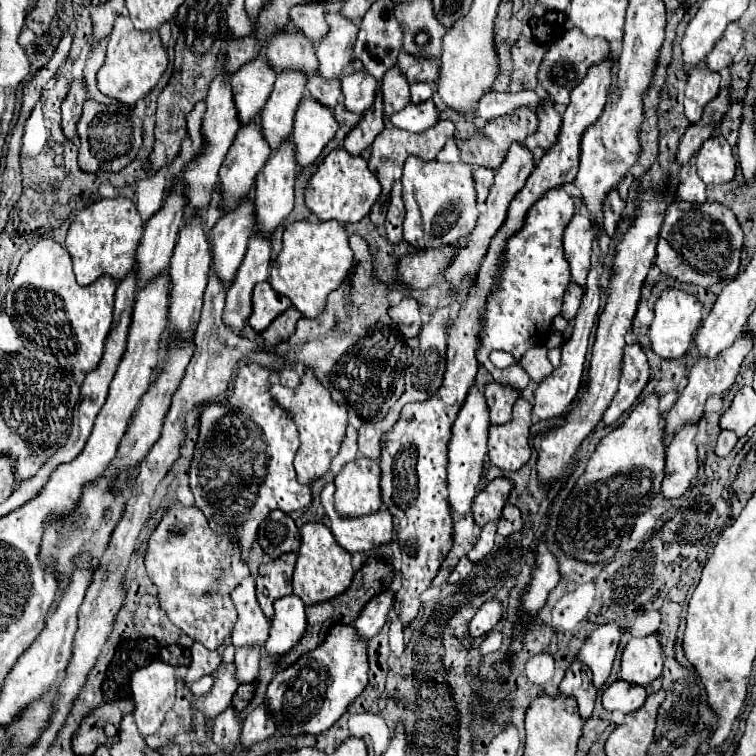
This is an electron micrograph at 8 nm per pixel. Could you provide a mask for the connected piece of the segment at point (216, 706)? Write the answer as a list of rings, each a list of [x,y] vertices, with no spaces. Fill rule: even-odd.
[[[221,663],[211,675],[215,677],[215,683],[209,689],[209,693],[195,697],[195,701],[193,701],[193,705],[209,721],[215,719],[217,715],[221,715],[229,707],[231,697],[233,697],[235,689],[239,687],[239,683],[235,679],[235,663]]]

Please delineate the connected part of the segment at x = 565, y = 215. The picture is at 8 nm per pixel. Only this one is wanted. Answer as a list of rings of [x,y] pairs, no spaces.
[[[561,187],[547,191],[529,209],[525,227],[519,233],[515,233],[515,237],[511,237],[511,241],[507,243],[501,289],[499,293],[493,293],[491,301],[487,303],[487,313],[483,319],[485,327],[479,345],[479,363],[489,369],[495,381],[509,383],[519,391],[525,389],[529,383],[527,371],[519,363],[513,363],[507,369],[497,369],[489,361],[489,353],[495,349],[507,351],[515,357],[515,361],[519,361],[529,347],[545,345],[551,321],[555,315],[561,313],[563,293],[571,283],[569,263],[563,255],[561,235],[573,215],[573,199]]]

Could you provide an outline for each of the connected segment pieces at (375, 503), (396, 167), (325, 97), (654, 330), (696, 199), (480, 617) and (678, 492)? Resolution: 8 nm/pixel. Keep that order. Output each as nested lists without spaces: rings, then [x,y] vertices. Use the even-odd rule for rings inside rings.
[[[359,457],[335,477],[335,509],[341,517],[363,517],[381,509],[379,465]]]
[[[439,121],[439,123],[435,123],[431,129],[427,129],[425,133],[417,133],[417,135],[407,133],[407,131],[403,131],[403,129],[395,129],[395,127],[385,127],[385,129],[377,135],[377,139],[375,139],[373,145],[371,145],[371,157],[369,157],[369,161],[367,161],[367,163],[369,163],[369,169],[373,171],[373,175],[379,179],[379,183],[381,183],[381,187],[383,187],[383,191],[381,191],[381,195],[379,195],[379,199],[377,199],[377,203],[373,205],[373,209],[371,209],[371,213],[369,213],[369,217],[371,217],[371,221],[373,221],[375,225],[381,225],[381,223],[385,221],[389,191],[391,191],[393,181],[401,179],[401,171],[403,171],[405,159],[407,159],[409,155],[417,155],[417,157],[421,157],[421,159],[425,159],[425,161],[433,161],[433,159],[437,157],[437,153],[443,149],[443,145],[447,143],[447,139],[453,137],[453,131],[455,131],[455,125],[453,125],[451,121]]]
[[[313,73],[309,77],[307,89],[317,101],[323,101],[323,105],[335,107],[337,101],[339,101],[339,95],[341,95],[341,81],[339,79],[327,81],[327,79],[321,77],[321,73]]]
[[[667,289],[655,305],[655,317],[649,327],[649,339],[651,339],[651,351],[659,355],[661,359],[679,359],[687,353],[689,343],[697,327],[701,325],[703,317],[703,305],[689,293],[677,291],[677,289]]]
[[[691,167],[687,177],[679,183],[675,195],[679,201],[675,199],[667,207],[659,233],[655,265],[667,277],[699,287],[709,287],[733,279],[739,273],[739,255],[743,247],[743,231],[735,213],[723,203],[705,201],[705,183],[699,179],[695,167]]]
[[[497,599],[485,601],[485,603],[479,607],[479,611],[475,613],[475,617],[469,621],[469,635],[475,637],[475,639],[487,635],[487,633],[499,623],[501,617],[503,617],[503,607],[501,607],[501,603],[499,603]]]
[[[697,423],[683,425],[671,443],[667,445],[667,461],[665,461],[665,479],[663,479],[663,495],[667,499],[681,497],[689,489],[689,481],[697,475]]]

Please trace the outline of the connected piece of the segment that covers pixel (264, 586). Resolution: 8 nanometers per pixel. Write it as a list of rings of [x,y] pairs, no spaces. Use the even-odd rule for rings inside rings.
[[[287,553],[259,567],[257,601],[269,619],[273,617],[273,601],[293,591],[291,575],[293,575],[295,561],[297,561],[297,553]]]

